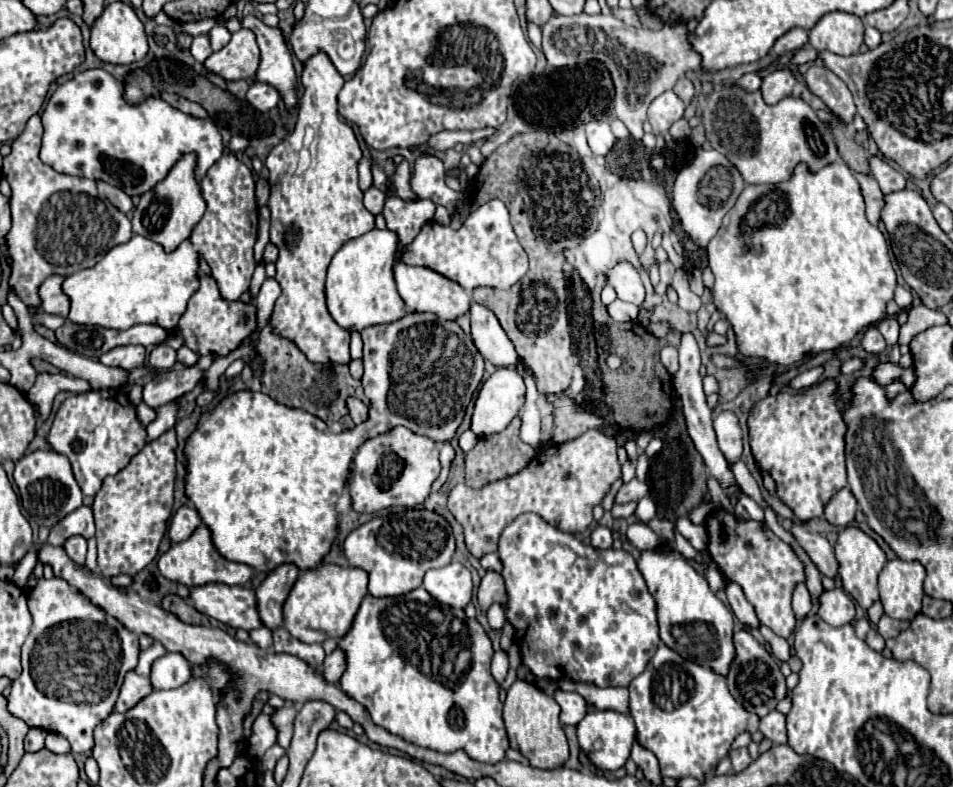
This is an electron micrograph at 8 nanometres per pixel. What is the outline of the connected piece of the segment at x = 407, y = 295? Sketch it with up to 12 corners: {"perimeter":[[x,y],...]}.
{"perimeter":[[424,266],[394,278],[408,310],[444,320],[468,314],[472,298],[460,284]]}

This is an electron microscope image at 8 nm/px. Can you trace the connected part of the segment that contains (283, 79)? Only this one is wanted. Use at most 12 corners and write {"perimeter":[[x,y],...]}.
{"perimeter":[[256,16],[242,26],[260,46],[258,82],[280,90],[286,112],[298,108],[298,76],[278,28]]}

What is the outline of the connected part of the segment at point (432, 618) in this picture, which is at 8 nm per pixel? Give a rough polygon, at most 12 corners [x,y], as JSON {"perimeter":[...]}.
{"perimeter":[[416,588],[364,596],[338,682],[374,724],[504,760],[492,644]]}

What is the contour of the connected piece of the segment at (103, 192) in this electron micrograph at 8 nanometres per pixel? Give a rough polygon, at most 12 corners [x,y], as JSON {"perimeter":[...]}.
{"perimeter":[[98,182],[100,196],[108,198],[122,212],[132,210],[124,190]]}

